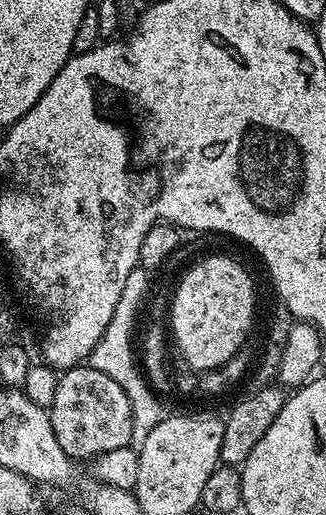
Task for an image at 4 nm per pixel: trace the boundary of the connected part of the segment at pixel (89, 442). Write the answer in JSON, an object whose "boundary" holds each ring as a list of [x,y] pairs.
{"boundary":[[[89,366],[68,368],[60,376],[63,377],[56,382],[49,403],[57,446],[76,462],[91,462],[109,450],[128,447],[133,434],[133,406],[129,406],[125,390],[121,390],[109,374],[101,374],[101,370]]]}

